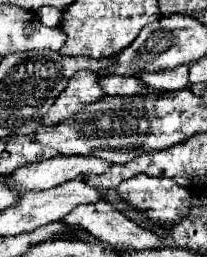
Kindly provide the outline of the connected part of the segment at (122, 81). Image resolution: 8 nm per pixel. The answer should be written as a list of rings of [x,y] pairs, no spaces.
[[[121,75],[99,77],[99,85],[107,95],[135,95],[139,93],[139,89],[147,89],[147,85],[139,81],[139,77],[121,77]]]

